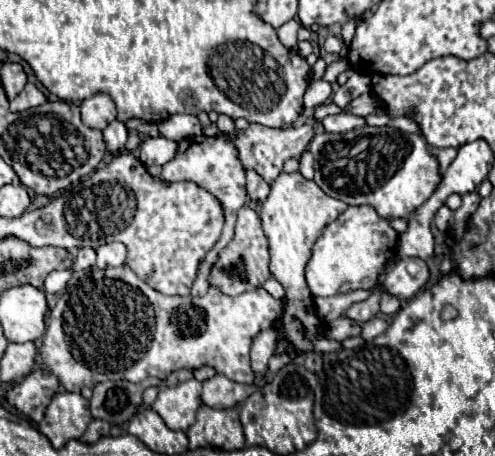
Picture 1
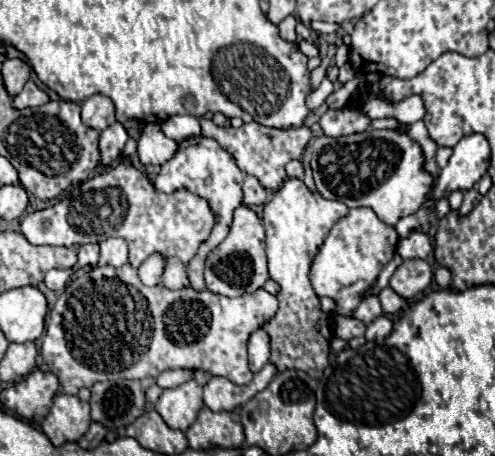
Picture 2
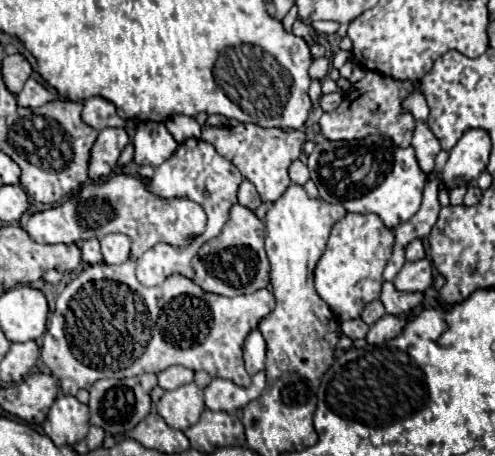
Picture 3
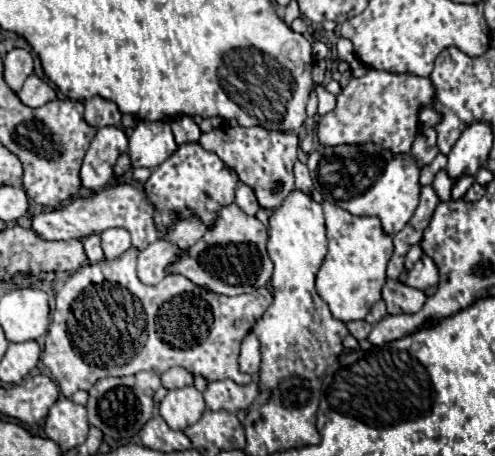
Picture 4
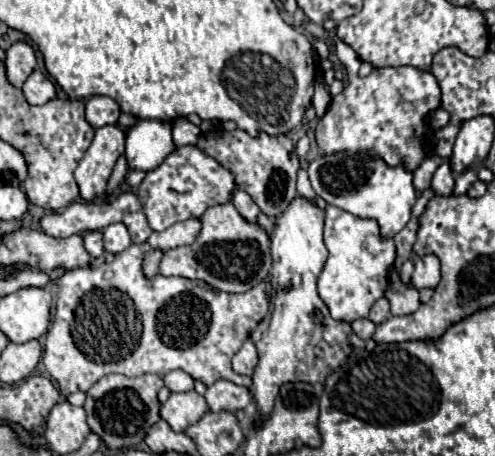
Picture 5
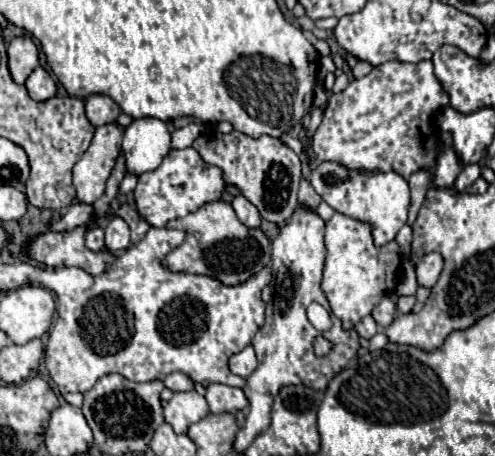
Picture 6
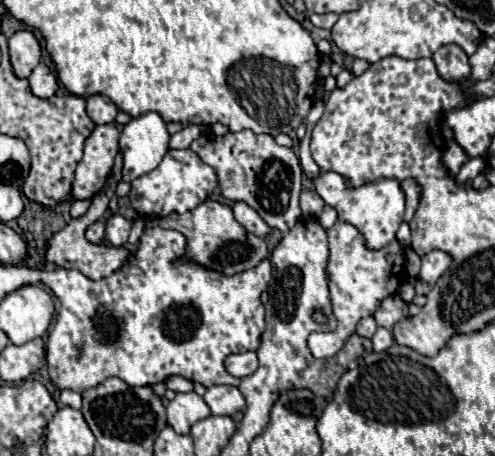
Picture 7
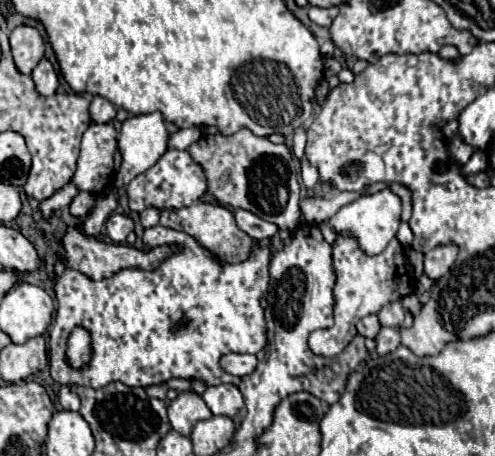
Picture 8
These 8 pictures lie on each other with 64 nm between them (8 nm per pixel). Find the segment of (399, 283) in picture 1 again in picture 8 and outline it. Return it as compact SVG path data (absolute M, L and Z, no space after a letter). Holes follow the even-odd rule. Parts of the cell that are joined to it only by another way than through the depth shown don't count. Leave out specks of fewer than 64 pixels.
M440 244L440 246L432 248L430 252L426 252L424 272L428 274L428 278L438 280L440 276L444 276L452 268L456 254L458 254L456 244Z

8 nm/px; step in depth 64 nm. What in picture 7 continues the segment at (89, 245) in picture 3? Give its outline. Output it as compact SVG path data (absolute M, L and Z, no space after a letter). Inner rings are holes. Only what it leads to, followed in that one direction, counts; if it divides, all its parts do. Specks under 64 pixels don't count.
M96 220L94 224L90 224L90 226L86 228L86 238L88 238L90 242L94 242L94 244L100 244L102 238L104 238L104 222L102 222L102 220Z

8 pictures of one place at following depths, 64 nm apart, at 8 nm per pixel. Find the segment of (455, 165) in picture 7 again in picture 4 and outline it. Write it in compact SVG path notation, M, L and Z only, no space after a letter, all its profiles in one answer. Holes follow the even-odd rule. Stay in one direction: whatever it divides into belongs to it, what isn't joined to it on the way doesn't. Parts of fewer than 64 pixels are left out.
M440 170L440 172L436 174L436 178L434 178L432 184L434 184L436 194L438 194L438 198L440 198L440 196L450 196L450 190L452 190L454 180L452 180L444 170Z

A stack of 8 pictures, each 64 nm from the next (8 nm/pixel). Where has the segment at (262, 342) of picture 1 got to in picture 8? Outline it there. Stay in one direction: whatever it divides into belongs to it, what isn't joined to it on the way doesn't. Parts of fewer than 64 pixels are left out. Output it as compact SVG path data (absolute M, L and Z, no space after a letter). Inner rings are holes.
M228 354L220 358L220 368L224 368L224 372L234 374L234 376L246 376L252 374L256 368L258 360L254 354Z

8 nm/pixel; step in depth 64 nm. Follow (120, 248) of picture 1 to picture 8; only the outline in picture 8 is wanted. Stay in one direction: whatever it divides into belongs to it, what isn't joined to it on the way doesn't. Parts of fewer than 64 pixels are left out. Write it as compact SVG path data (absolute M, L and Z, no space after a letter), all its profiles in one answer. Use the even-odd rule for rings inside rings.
M112 214L106 220L106 234L112 238L112 242L116 244L124 244L126 236L134 230L134 222L130 216L124 214Z

